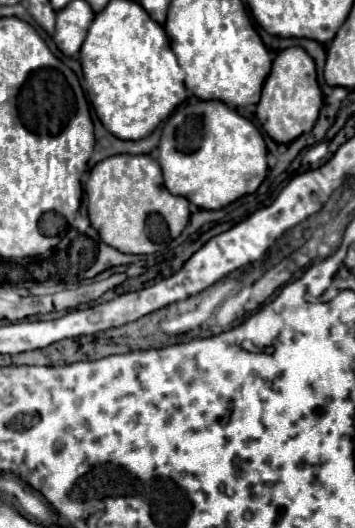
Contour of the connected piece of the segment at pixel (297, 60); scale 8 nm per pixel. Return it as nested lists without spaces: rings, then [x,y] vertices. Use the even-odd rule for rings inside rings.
[[[290,47],[284,49],[272,63],[272,71],[262,89],[262,99],[256,107],[256,119],[276,143],[288,145],[302,133],[312,131],[323,104],[324,95],[316,81],[316,67],[312,57],[302,47]]]

